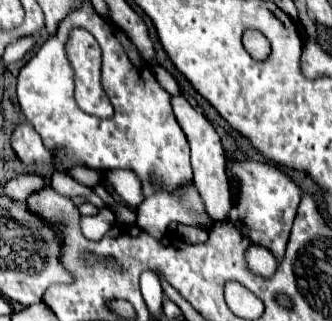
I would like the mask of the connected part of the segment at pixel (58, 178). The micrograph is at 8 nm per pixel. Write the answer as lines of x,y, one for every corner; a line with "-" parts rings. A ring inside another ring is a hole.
54,172
54,174
52,174
52,188
54,188
58,194
66,196
66,198
84,196
84,198
88,198
88,200
90,200
90,202
94,204
98,209
108,208
103,200
94,194
94,192
92,192
88,186
84,186
84,184
76,182
76,180
74,180
74,178
70,178
68,174
62,174
62,172

